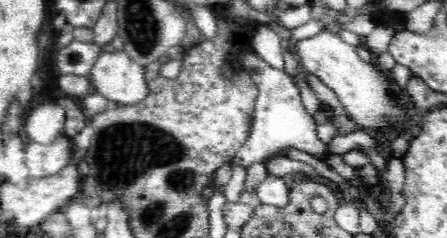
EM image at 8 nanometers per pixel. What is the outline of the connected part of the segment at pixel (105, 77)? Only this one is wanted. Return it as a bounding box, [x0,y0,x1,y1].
[88,50,150,106]

